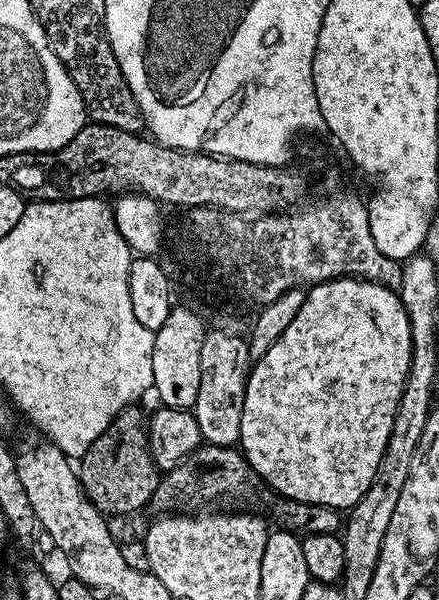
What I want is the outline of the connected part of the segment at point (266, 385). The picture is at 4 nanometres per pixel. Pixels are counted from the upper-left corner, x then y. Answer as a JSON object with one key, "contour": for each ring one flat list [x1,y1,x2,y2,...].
{"contour":[[346,276,333,278,329,282,318,282,308,287,303,308,295,315,295,320,287,328,283,328,283,336,267,348,267,356,256,359,245,381,245,399,243,400,243,424,239,449,245,455,250,467,258,479,270,482,277,489,276,493,283,498,293,498,296,502,310,502,338,508,351,508,371,488,371,480,375,480,375,472,379,468,379,460,387,448,387,440,391,436,391,424,395,420,395,412,399,408,399,396,403,392,403,384,407,380,407,372,411,364,411,328,407,320,407,312,401,303,400,293,396,289,381,286,377,282,366,282,363,278]]}

